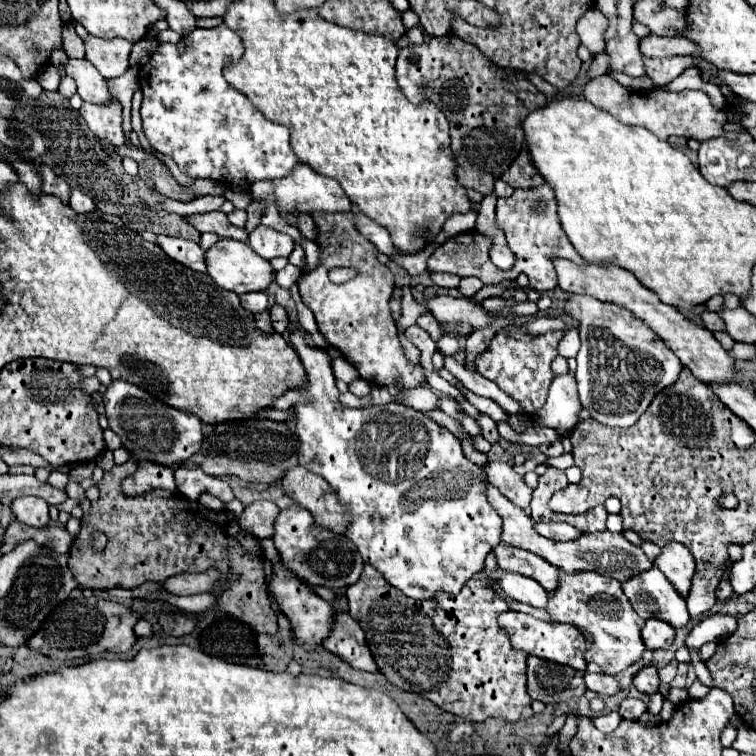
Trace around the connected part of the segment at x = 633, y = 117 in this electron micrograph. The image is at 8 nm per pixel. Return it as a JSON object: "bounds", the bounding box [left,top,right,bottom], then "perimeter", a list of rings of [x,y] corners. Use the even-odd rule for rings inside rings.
{"bounds":[583,75,739,141],"perimeter":[[[601,75],[591,79],[585,85],[583,97],[591,101],[595,107],[601,107],[621,119],[625,125],[639,125],[655,133],[661,141],[667,141],[671,135],[685,137],[685,139],[697,139],[707,141],[713,137],[719,137],[723,133],[723,125],[735,117],[739,117],[739,101],[725,101],[723,109],[717,109],[707,93],[703,91],[681,91],[681,93],[669,93],[663,89],[635,93],[619,85],[613,77]]]}

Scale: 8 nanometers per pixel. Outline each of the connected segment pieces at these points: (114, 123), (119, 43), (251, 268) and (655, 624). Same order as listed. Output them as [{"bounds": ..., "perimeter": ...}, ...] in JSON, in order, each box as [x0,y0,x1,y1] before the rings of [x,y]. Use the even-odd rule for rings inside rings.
[{"bounds":[79,101,125,145],"perimeter":[[[117,101],[107,103],[107,105],[83,103],[79,113],[83,115],[83,119],[89,123],[89,129],[93,129],[93,133],[99,139],[107,139],[113,145],[125,145],[125,135],[121,129],[121,105]]]},{"bounds":[85,35,133,77],"perimeter":[[[87,35],[85,39],[85,59],[91,61],[103,77],[119,77],[129,69],[129,51],[133,43],[125,39],[99,39]]]},{"bounds":[205,239,273,295],"perimeter":[[[219,239],[213,247],[205,251],[205,265],[207,275],[223,289],[235,291],[237,295],[249,293],[249,291],[265,291],[269,289],[273,281],[273,267],[267,259],[259,257],[247,243],[243,241],[231,241],[231,239]]]},{"bounds":[641,619,675,649],"perimeter":[[[647,619],[641,635],[647,649],[669,649],[675,639],[675,629],[659,619]]]}]

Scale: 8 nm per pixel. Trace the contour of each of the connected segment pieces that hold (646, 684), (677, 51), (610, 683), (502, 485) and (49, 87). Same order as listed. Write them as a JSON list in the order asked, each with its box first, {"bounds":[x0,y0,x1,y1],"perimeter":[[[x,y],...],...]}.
[{"bounds":[633,665,659,695],"perimeter":[[[649,665],[649,667],[643,667],[643,669],[635,675],[633,685],[635,685],[641,693],[645,693],[645,695],[653,695],[653,693],[657,693],[657,691],[659,691],[657,669],[651,667],[651,665]]]},{"bounds":[639,35,699,59],"perimeter":[[[647,35],[639,39],[639,51],[649,59],[649,57],[671,57],[671,55],[695,55],[699,47],[685,37]]]},{"bounds":[585,673,621,695],"perimeter":[[[585,673],[585,683],[591,691],[595,691],[599,695],[615,695],[621,691],[615,677],[611,677],[607,673]]]},{"bounds":[485,459,531,509],"perimeter":[[[495,459],[491,461],[487,467],[485,467],[485,473],[487,473],[487,479],[489,483],[495,483],[495,487],[499,487],[499,491],[511,501],[515,503],[515,507],[519,509],[527,509],[529,503],[531,503],[531,489],[525,485],[523,477],[517,475],[513,471],[511,465]]]},{"bounds":[35,65,61,91],"perimeter":[[[47,65],[47,67],[43,67],[43,71],[39,71],[39,75],[35,79],[39,81],[39,85],[45,91],[57,91],[59,81],[61,81],[61,75],[59,75],[59,71],[53,65]]]}]

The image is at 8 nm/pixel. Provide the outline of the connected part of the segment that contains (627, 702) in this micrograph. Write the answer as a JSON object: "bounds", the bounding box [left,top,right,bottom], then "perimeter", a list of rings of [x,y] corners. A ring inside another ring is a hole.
{"bounds":[617,697,647,719],"perimeter":[[[631,697],[623,699],[623,701],[619,703],[619,709],[617,709],[617,713],[619,713],[623,719],[639,719],[645,711],[647,711],[645,703],[643,703],[641,699],[631,699]]]}

